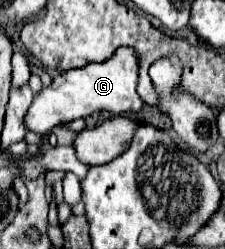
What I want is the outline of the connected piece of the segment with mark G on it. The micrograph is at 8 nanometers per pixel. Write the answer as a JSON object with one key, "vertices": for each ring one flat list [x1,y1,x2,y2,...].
{"vertices":[[120,48,110,60,102,64,88,64,78,70,68,70,58,74,50,86,42,88,32,106,24,116,26,130,34,134,48,134,54,126,72,122,76,118,88,118,92,112,106,110,112,114,136,114,144,106,136,94,138,84,138,58,132,48]]}

